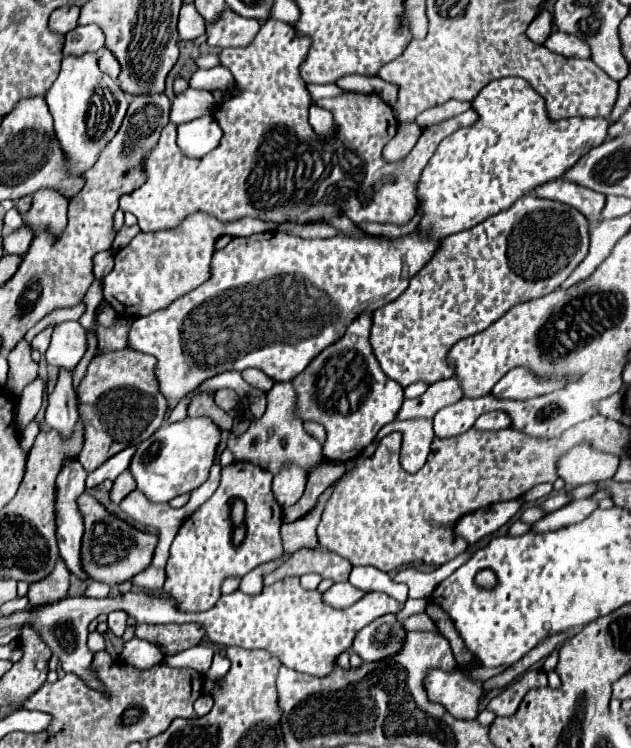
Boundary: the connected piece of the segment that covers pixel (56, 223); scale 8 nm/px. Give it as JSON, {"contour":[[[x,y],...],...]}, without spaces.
{"contour":[[[54,189],[38,191],[32,199],[30,211],[24,215],[24,225],[38,235],[40,231],[52,231],[50,235],[60,235],[68,223],[68,201]]]}

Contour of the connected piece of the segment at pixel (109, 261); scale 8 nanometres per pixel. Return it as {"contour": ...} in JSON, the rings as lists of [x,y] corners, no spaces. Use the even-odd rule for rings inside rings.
{"contour":[[[108,249],[104,253],[98,253],[94,257],[94,275],[96,275],[96,279],[102,279],[104,275],[108,275],[112,271],[112,267],[114,267],[114,251],[112,249]]]}

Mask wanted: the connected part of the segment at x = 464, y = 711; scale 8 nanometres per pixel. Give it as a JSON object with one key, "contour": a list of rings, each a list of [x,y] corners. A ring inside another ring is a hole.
{"contour":[[[434,669],[426,677],[426,691],[436,703],[442,703],[448,713],[456,719],[472,721],[478,715],[480,697],[482,697],[482,683],[470,681],[464,677],[462,671],[444,673],[440,669]]]}

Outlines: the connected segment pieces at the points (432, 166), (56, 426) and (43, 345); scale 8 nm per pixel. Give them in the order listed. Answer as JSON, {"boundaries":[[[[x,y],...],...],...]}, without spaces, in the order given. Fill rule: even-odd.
{"boundaries":[[[[520,77],[488,83],[472,101],[472,109],[480,119],[472,127],[448,135],[416,183],[422,211],[418,231],[434,241],[472,229],[488,217],[506,211],[522,195],[560,177],[592,147],[604,143],[608,135],[606,119],[550,119],[546,101]]],[[[60,367],[58,381],[56,381],[54,393],[48,397],[48,407],[44,415],[44,421],[54,431],[58,431],[62,439],[68,439],[74,431],[74,425],[78,423],[78,401],[76,401],[72,377],[74,377],[74,371]]],[[[48,325],[44,331],[40,331],[40,333],[34,337],[34,341],[32,341],[32,349],[38,349],[40,353],[46,353],[46,349],[50,347],[52,331],[54,331],[54,325]]]]}

